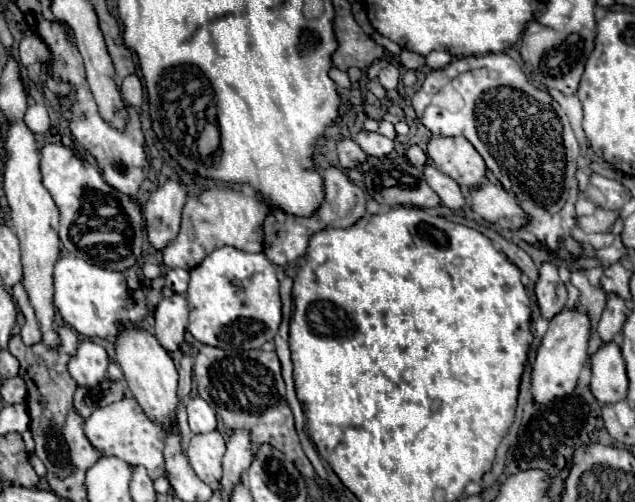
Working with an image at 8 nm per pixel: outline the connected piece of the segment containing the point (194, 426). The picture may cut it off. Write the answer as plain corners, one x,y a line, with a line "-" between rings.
195,396
187,402
185,406
187,416
189,416
189,428
193,434
203,434
203,432
213,432
217,422
215,422
215,410
201,398

